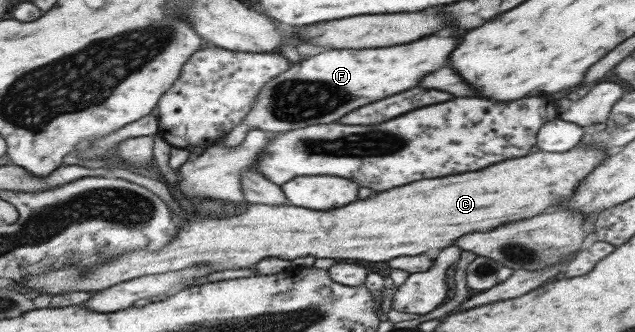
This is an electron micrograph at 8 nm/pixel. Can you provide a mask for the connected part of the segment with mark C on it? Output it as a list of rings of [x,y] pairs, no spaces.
[[[573,146],[573,149],[565,153],[531,153],[525,157],[501,161],[497,165],[489,165],[481,171],[473,173],[461,173],[451,177],[439,177],[439,179],[425,179],[415,181],[413,185],[403,185],[397,189],[389,189],[385,193],[377,193],[375,197],[353,201],[353,205],[347,205],[345,209],[333,209],[329,213],[325,211],[313,211],[293,205],[259,205],[259,203],[247,206],[246,213],[229,217],[229,219],[207,219],[199,217],[193,219],[191,225],[181,229],[181,237],[172,241],[168,247],[159,251],[148,249],[134,249],[126,251],[124,255],[118,255],[112,259],[106,259],[98,267],[90,269],[77,269],[78,265],[62,267],[59,271],[42,273],[30,277],[19,285],[31,289],[40,289],[41,294],[59,295],[69,292],[90,292],[109,289],[125,281],[131,281],[138,277],[155,274],[178,272],[200,265],[212,265],[216,271],[221,269],[241,269],[241,267],[255,267],[265,257],[279,257],[279,259],[299,259],[299,257],[333,257],[339,261],[389,261],[394,257],[414,256],[425,253],[435,253],[443,247],[453,245],[457,237],[473,231],[489,231],[499,225],[505,225],[509,221],[527,219],[539,213],[545,214],[556,210],[562,201],[569,199],[574,189],[584,180],[588,173],[592,172],[613,149],[604,150],[597,146]]]

